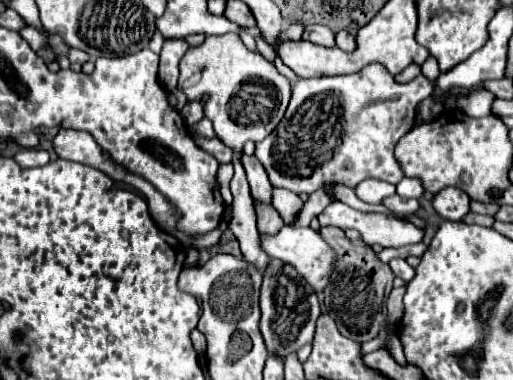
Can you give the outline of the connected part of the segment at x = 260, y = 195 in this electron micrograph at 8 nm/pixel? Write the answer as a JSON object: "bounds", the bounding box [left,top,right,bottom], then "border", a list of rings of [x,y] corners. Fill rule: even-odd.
{"bounds":[242,155,272,205],"border":[[[242,155],[242,165],[244,165],[246,175],[248,175],[250,195],[254,199],[254,205],[256,203],[270,205],[272,203],[272,187],[270,187],[270,181],[268,181],[268,175],[266,175],[262,163],[258,163],[256,157]]]}

